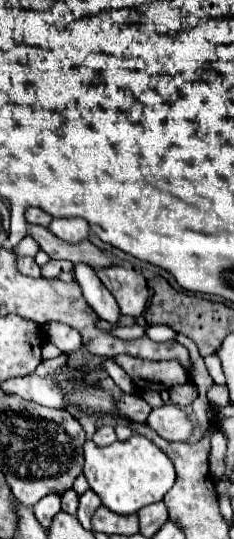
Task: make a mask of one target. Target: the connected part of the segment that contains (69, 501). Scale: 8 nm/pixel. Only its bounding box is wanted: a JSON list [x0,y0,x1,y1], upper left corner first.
[61,489,79,515]

